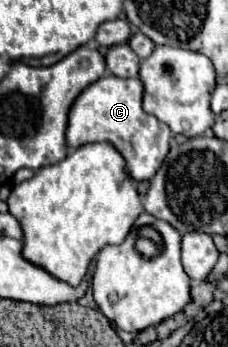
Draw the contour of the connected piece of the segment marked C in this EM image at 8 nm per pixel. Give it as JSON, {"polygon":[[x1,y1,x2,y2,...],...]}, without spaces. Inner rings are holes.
{"polygon":[[106,75,86,87,70,109,70,123,66,131,68,145,80,147,86,143,110,141,126,159,128,173,134,181,152,179,168,155,172,133,166,123,142,109,142,93,144,85,138,77,120,79,116,75]]}

